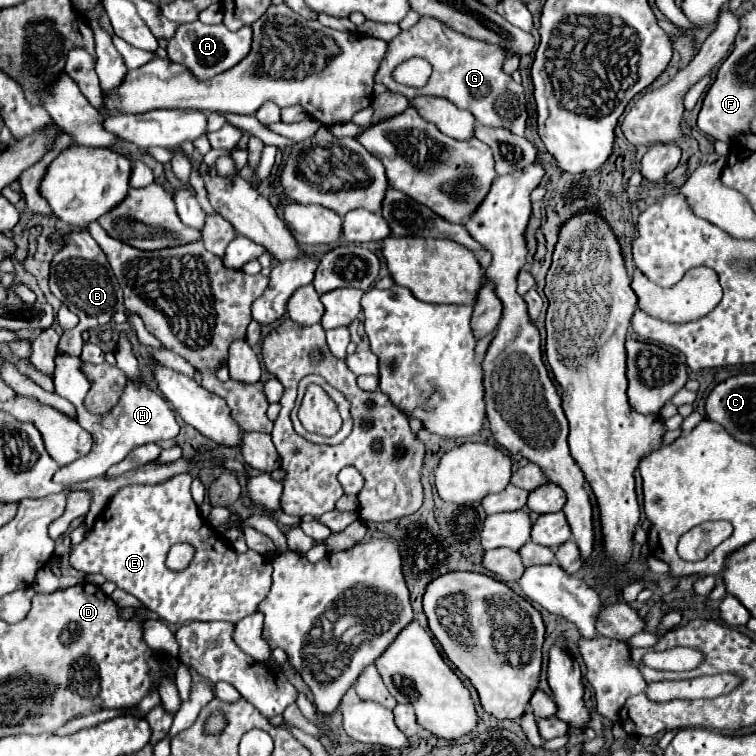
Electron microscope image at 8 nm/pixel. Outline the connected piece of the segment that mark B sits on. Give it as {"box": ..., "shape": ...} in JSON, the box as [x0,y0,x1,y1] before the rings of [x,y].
{"box":[50,230,124,358],"shape":[[[72,230],[68,234],[62,234],[60,246],[62,248],[54,254],[50,264],[50,292],[80,318],[80,324],[62,334],[58,350],[64,356],[80,358],[80,350],[84,344],[82,332],[90,328],[100,330],[100,326],[106,326],[116,312],[124,310],[124,300],[112,268],[108,266],[108,260],[104,258],[98,244],[92,240],[88,230]]]}

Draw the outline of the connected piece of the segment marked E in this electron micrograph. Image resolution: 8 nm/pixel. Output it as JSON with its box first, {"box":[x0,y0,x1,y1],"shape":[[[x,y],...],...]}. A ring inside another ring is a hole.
{"box":[70,474,272,624],"shape":[[[182,474],[168,482],[162,482],[160,486],[128,486],[124,490],[118,490],[94,522],[94,526],[86,532],[84,540],[70,548],[70,566],[82,574],[102,574],[108,582],[114,582],[120,590],[142,600],[146,608],[150,608],[170,624],[216,620],[238,622],[240,618],[254,614],[258,604],[266,598],[270,590],[272,564],[264,556],[260,558],[260,554],[254,550],[236,552],[224,536],[208,528],[196,502],[190,496],[190,482],[192,476]],[[178,542],[188,542],[196,548],[192,562],[180,572],[166,566],[168,550]]]}

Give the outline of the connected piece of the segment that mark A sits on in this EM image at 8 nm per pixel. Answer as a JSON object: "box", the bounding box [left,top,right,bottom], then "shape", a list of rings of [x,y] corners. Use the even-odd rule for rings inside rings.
{"box":[168,22,252,78],"shape":[[[192,22],[192,24],[178,26],[176,34],[168,42],[168,58],[172,62],[180,62],[180,64],[188,66],[192,70],[192,74],[196,74],[196,78],[212,78],[212,76],[236,66],[236,62],[240,62],[248,54],[250,42],[252,42],[250,26],[244,26],[238,32],[230,32],[224,24],[206,26],[202,22]]]}

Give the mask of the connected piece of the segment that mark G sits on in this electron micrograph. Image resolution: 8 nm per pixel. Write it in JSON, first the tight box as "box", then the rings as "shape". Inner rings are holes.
{"box":[376,16,526,134],"shape":[[[422,16],[416,26],[410,30],[400,32],[390,44],[384,54],[384,60],[376,72],[376,84],[384,84],[390,92],[398,92],[402,96],[414,98],[414,96],[442,96],[450,100],[454,106],[468,110],[478,124],[494,126],[494,128],[508,128],[514,134],[524,134],[526,126],[526,102],[522,96],[522,86],[516,84],[508,74],[502,72],[504,60],[510,56],[510,52],[502,46],[488,46],[488,42],[468,38],[438,18]],[[420,56],[432,64],[432,74],[422,88],[410,88],[396,84],[390,76],[390,70],[404,62],[406,58]]]}

